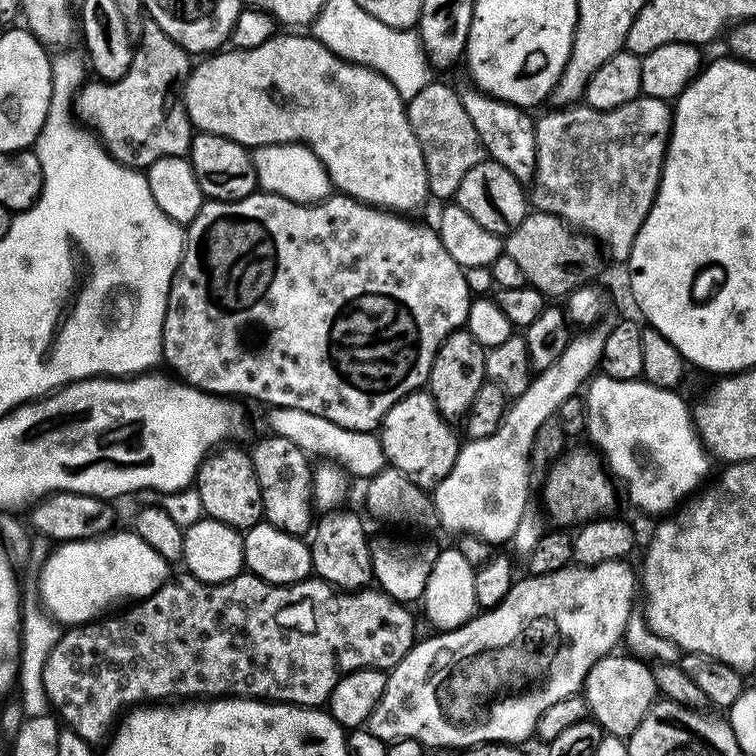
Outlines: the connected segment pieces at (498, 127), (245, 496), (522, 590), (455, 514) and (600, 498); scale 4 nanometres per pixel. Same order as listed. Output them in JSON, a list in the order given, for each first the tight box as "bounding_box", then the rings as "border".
[{"bounding_box":[460,86,536,185],"border":[[[475,86],[463,89],[460,92],[460,101],[462,106],[466,106],[466,114],[470,114],[470,122],[474,122],[474,130],[478,130],[478,138],[487,159],[498,162],[498,166],[506,166],[506,170],[510,170],[510,174],[514,174],[520,184],[531,185],[536,169],[535,119],[525,109],[504,100],[495,100]]]},{"bounding_box":[194,446,264,530],"border":[[[220,446],[205,456],[196,471],[194,487],[202,498],[204,516],[217,520],[237,530],[247,530],[264,520],[262,490],[258,490],[258,474],[254,474],[254,462],[247,451]]]},{"bounding_box":[366,559,638,750],"border":[[[627,559],[611,560],[601,564],[589,564],[587,566],[569,566],[558,570],[554,574],[545,576],[525,575],[524,580],[517,579],[512,585],[510,594],[498,602],[498,606],[481,611],[465,622],[460,628],[448,631],[437,631],[432,636],[417,639],[412,649],[387,673],[388,681],[382,692],[381,700],[374,706],[366,723],[368,731],[372,732],[380,740],[393,742],[402,739],[416,739],[425,749],[430,748],[457,748],[463,750],[472,748],[475,744],[514,744],[523,745],[523,740],[533,739],[536,736],[536,727],[546,710],[554,706],[554,702],[562,702],[562,698],[570,698],[577,695],[583,689],[584,680],[588,672],[604,656],[613,651],[617,643],[623,641],[624,629],[628,621],[633,619],[632,602],[638,598],[638,576],[632,573]]]},{"bounding_box":[434,322,609,546],"border":[[[600,322],[581,331],[584,332],[581,336],[573,335],[569,339],[566,350],[562,350],[558,362],[554,362],[554,366],[550,366],[535,378],[529,379],[526,391],[507,405],[504,418],[498,427],[490,435],[477,440],[469,439],[461,447],[458,458],[454,462],[454,470],[450,470],[450,474],[446,474],[446,478],[442,478],[440,485],[434,489],[436,516],[446,531],[454,532],[453,534],[464,533],[478,536],[496,546],[499,546],[503,540],[511,541],[515,531],[518,530],[520,520],[530,508],[528,506],[528,474],[530,475],[529,456],[534,436],[547,419],[559,413],[562,402],[566,402],[566,398],[577,395],[589,377],[597,371],[608,330],[609,325]]]},{"bounding_box":[544,447,617,525],"border":[[[591,447],[576,448],[573,452],[565,451],[547,469],[544,477],[546,477],[544,480],[544,508],[548,511],[549,518],[556,523],[553,525],[575,525],[577,522],[584,522],[589,518],[596,518],[607,513],[604,511],[616,504],[617,485],[609,473],[605,461]]]}]

